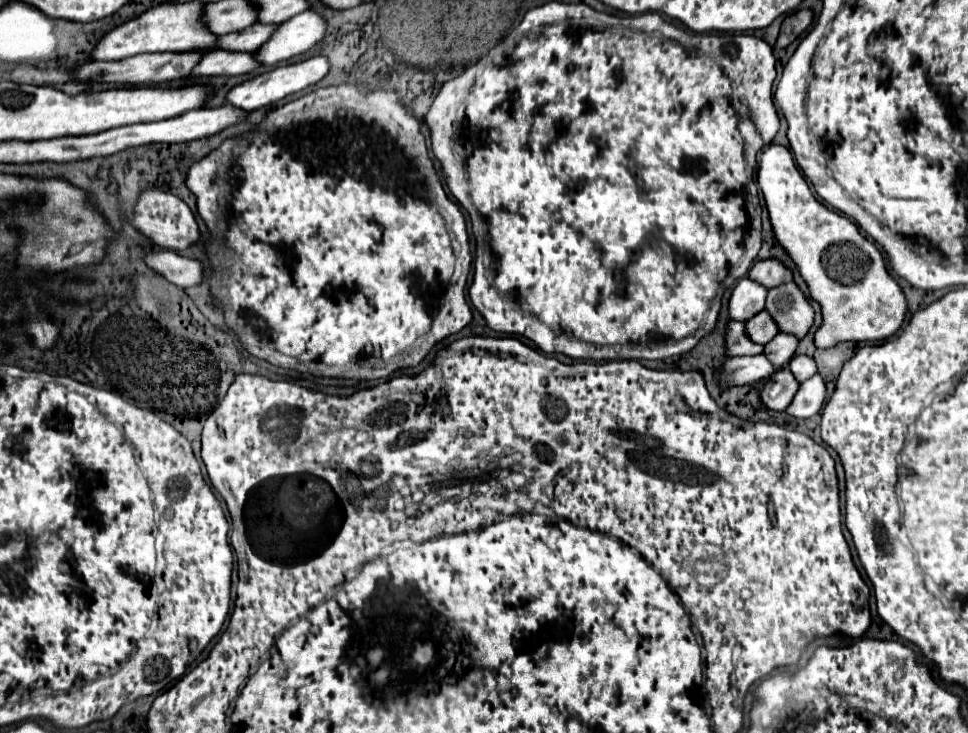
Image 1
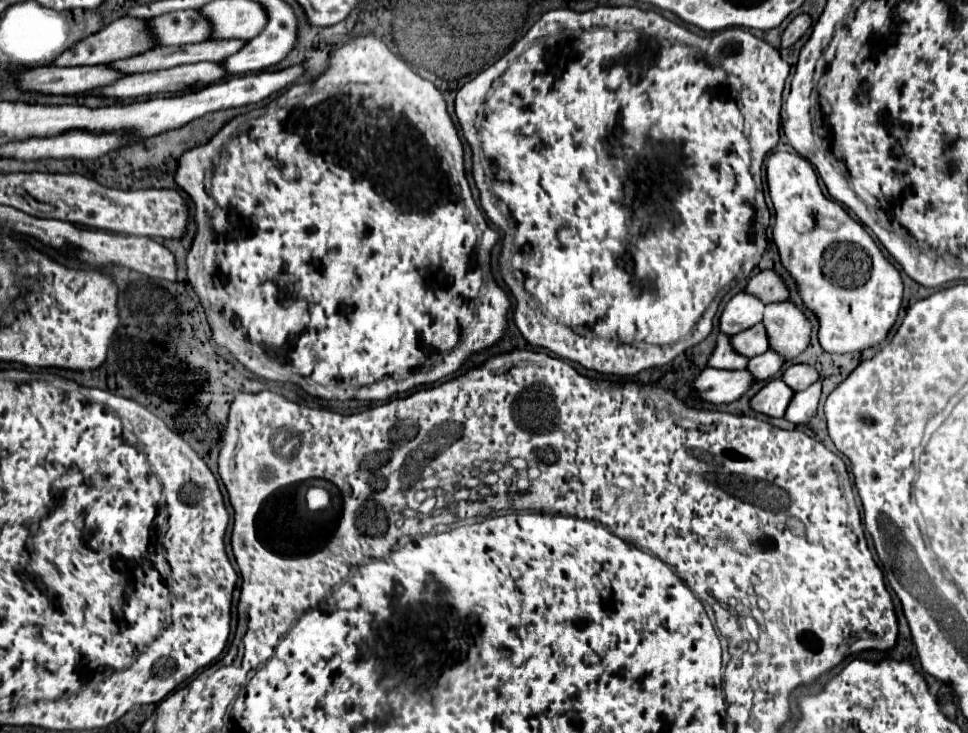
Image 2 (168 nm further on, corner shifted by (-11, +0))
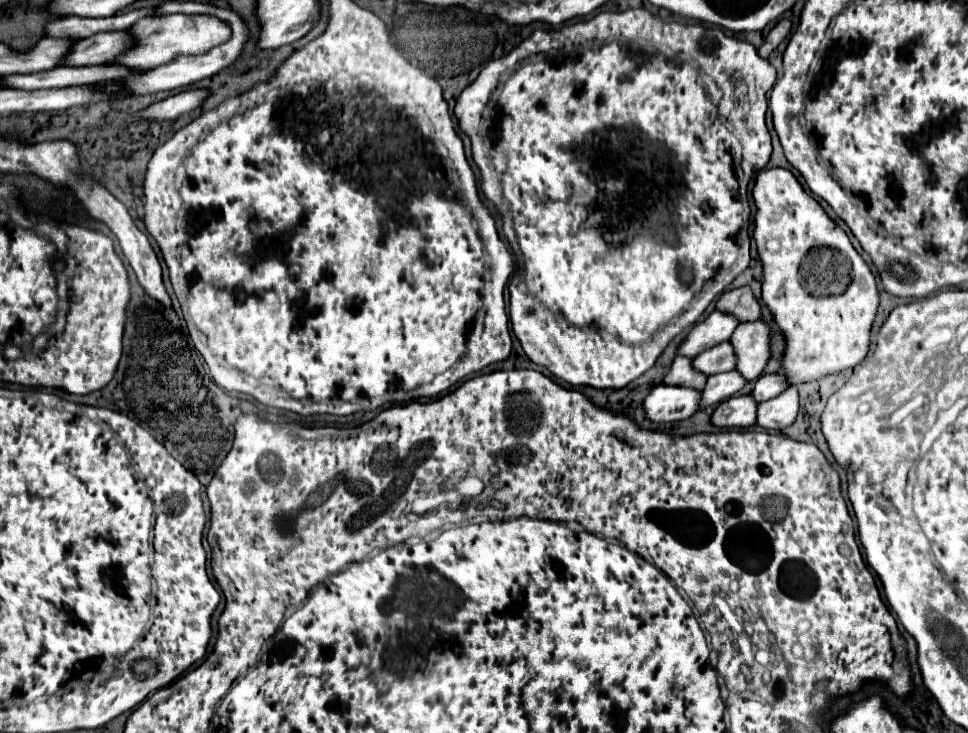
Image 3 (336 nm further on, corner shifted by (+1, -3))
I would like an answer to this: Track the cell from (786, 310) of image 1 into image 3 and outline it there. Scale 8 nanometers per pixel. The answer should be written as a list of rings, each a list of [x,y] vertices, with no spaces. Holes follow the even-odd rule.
[[[762,319],[740,323],[730,341],[732,345],[736,345],[736,369],[748,381],[758,379],[770,359],[772,329]]]

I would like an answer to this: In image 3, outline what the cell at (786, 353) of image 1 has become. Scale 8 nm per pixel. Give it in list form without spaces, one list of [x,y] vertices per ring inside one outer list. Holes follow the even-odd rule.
[[[736,369],[728,371],[728,373],[712,375],[704,387],[704,403],[700,405],[700,409],[720,403],[720,401],[740,393],[744,387],[746,387],[746,379]]]

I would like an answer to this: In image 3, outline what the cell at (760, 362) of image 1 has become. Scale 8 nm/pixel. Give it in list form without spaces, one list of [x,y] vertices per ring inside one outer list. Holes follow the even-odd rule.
[[[658,385],[644,401],[646,415],[656,423],[682,421],[700,411],[702,391],[682,385]]]

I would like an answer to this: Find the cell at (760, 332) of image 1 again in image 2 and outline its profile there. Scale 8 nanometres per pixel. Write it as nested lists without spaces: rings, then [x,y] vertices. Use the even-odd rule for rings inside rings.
[[[756,324],[756,326],[732,336],[730,344],[732,344],[732,348],[736,348],[736,352],[740,356],[746,356],[746,358],[764,354],[768,350],[768,336],[764,330],[764,324]]]

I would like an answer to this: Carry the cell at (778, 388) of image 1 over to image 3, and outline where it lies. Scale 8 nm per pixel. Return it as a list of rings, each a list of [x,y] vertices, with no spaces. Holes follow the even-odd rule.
[[[736,395],[722,401],[712,413],[712,423],[716,427],[752,427],[756,425],[758,403],[752,395]]]

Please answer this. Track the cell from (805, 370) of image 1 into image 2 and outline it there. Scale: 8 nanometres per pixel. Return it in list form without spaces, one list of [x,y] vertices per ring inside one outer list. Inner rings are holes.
[[[794,364],[794,366],[788,366],[786,372],[782,374],[782,380],[794,390],[806,390],[810,384],[814,384],[818,380],[818,372],[814,366],[808,366],[808,364]]]

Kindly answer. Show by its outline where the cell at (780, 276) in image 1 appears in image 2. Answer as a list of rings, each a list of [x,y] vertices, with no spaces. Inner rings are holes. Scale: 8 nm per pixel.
[[[764,270],[756,276],[752,276],[748,280],[748,286],[744,292],[756,296],[764,304],[788,300],[788,288],[784,286],[784,282],[780,280],[780,276],[774,270]]]

